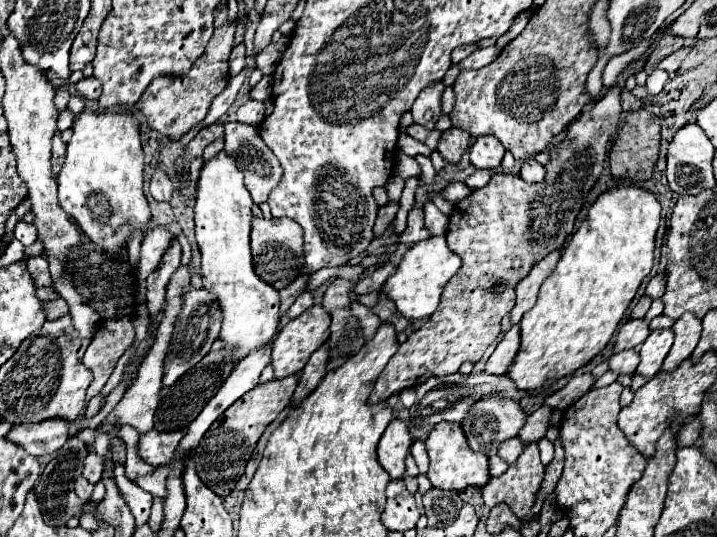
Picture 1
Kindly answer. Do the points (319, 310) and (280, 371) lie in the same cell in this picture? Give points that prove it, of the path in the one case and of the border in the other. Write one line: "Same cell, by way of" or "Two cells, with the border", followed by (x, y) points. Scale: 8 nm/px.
Same cell, by way of (300, 335), (294, 345), (282, 364)

